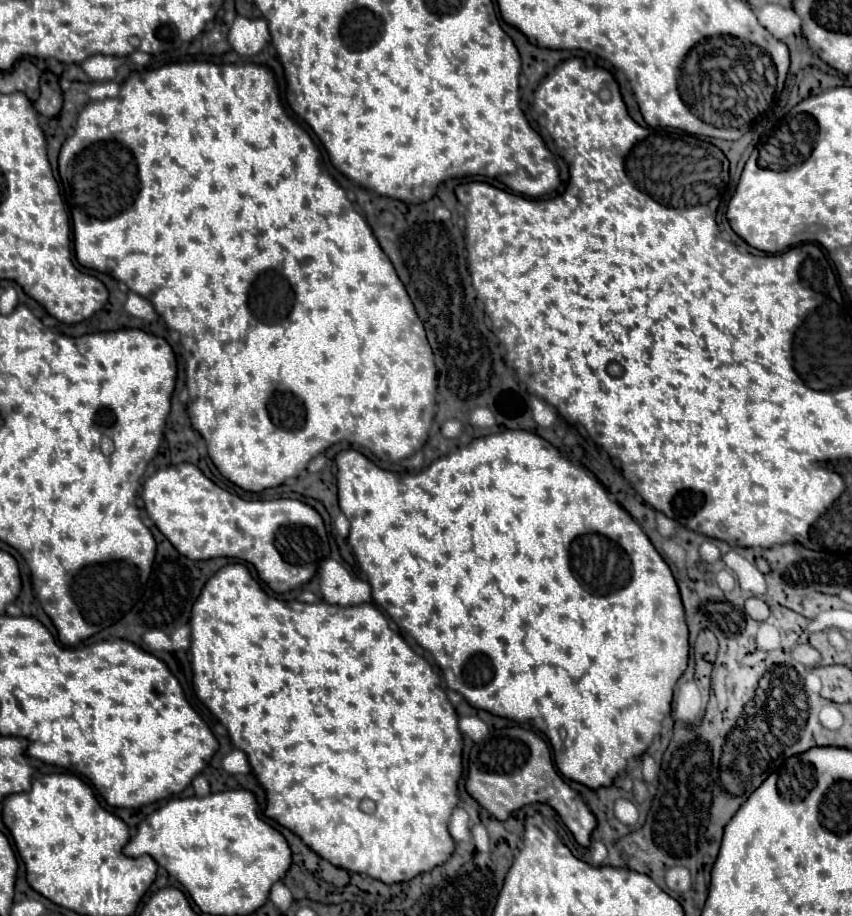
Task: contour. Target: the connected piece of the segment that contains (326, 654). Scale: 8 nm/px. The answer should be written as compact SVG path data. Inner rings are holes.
M229 563L229 565L221 567L221 569L205 583L205 587L201 589L201 595L197 597L197 603L195 603L193 609L191 609L189 627L191 627L191 637L189 637L189 639L191 639L191 647L189 647L189 651L191 651L191 667L193 667L193 687L195 687L195 693L197 693L197 697L201 699L201 703L225 725L225 729L227 729L227 733L229 733L229 737L231 737L233 747L235 747L235 749L241 749L241 751L247 755L249 765L251 765L251 773L255 775L255 779L259 781L259 785L263 787L263 791L265 791L265 795L267 795L267 807L265 807L265 811L263 811L265 817L269 817L269 819L277 821L279 825L287 827L289 831L293 831L313 853L317 853L321 859L329 861L331 865L335 865L335 867L339 867L339 869L345 869L345 871L369 875L369 877L373 877L373 879L377 879L377 881L381 881L381 883L387 883L387 885L391 885L391 883L401 883L401 881L411 881L411 879L417 877L419 873L431 871L433 867L437 867L437 865L441 865L441 863L445 863L445 861L449 859L449 855L451 855L453 849L455 849L455 843L453 843L453 839L451 839L451 835L449 835L449 831L447 831L447 823L449 823L449 817L451 817L455 805L457 805L457 781L459 781L459 777L461 777L461 751L463 751L463 737L461 737L459 727L457 727L457 713L455 713L453 705L449 703L445 691L439 687L439 675L431 669L431 665L429 665L423 657L419 657L419 655L407 645L407 641L405 641L399 633L395 633L395 631L389 627L387 619L385 619L371 603L361 603L361 605L353 605L353 607L341 607L341 605L329 605L329 603L325 603L325 601L317 601L317 603L311 603L311 605L309 605L309 603L293 603L293 607L289 607L289 605L285 605L283 601L269 597L269 595L261 589L261 585L251 577L249 569L247 569L245 565L241 565L241 563ZM361 799L371 799L371 801L375 801L377 809L375 809L373 815L365 815L365 813L359 809Z

